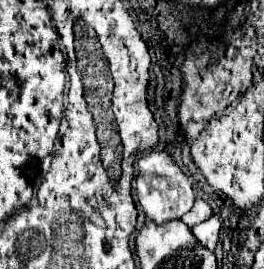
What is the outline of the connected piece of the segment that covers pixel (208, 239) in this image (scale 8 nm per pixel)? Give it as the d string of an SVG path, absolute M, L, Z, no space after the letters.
M215 215L209 217L207 221L195 225L191 231L203 247L207 247L209 251L215 251L215 245L217 245L217 239L219 239L219 219Z

